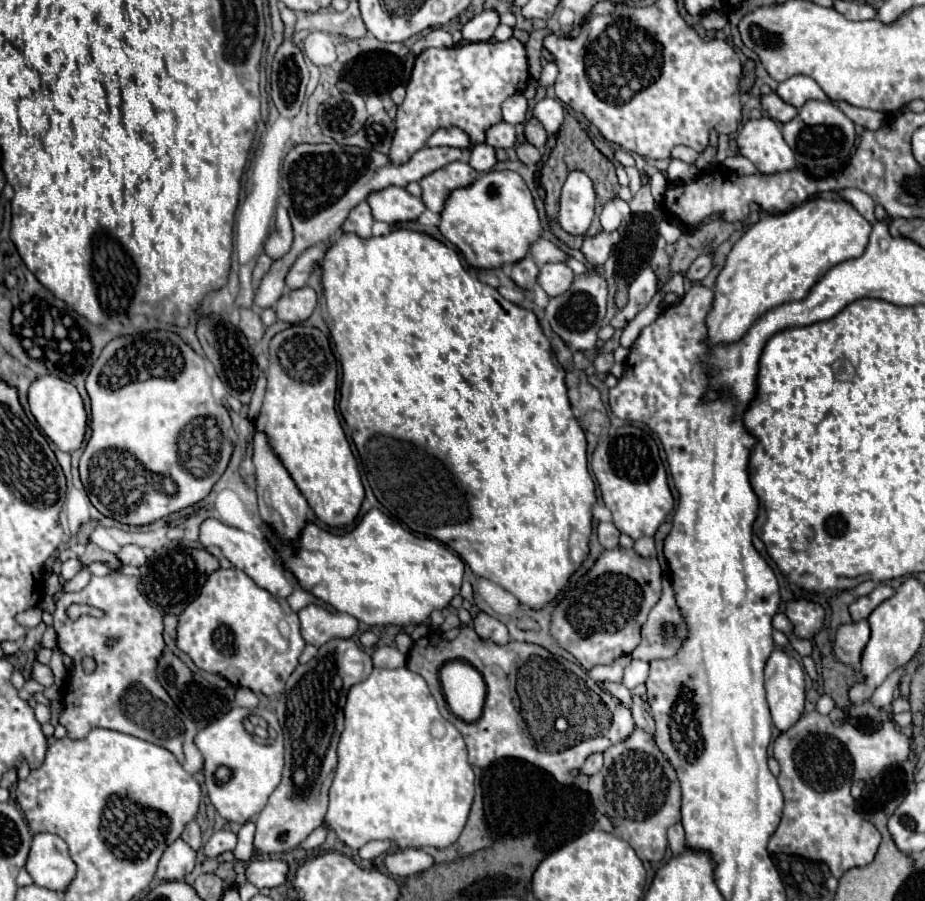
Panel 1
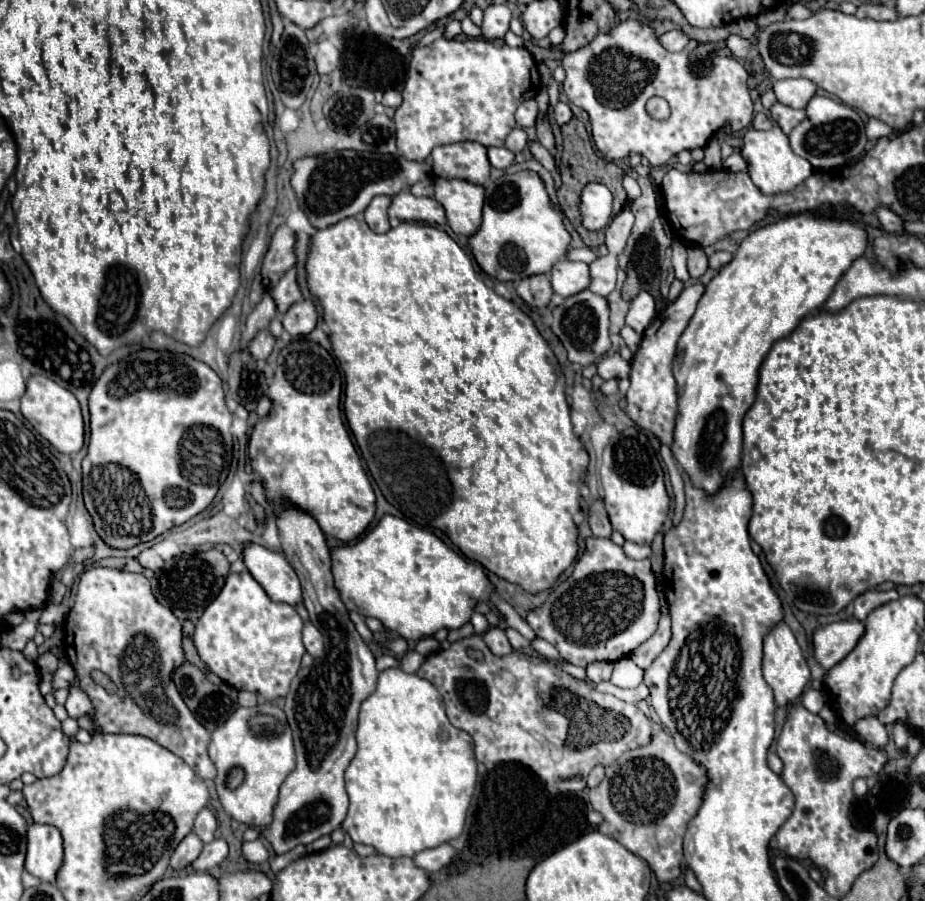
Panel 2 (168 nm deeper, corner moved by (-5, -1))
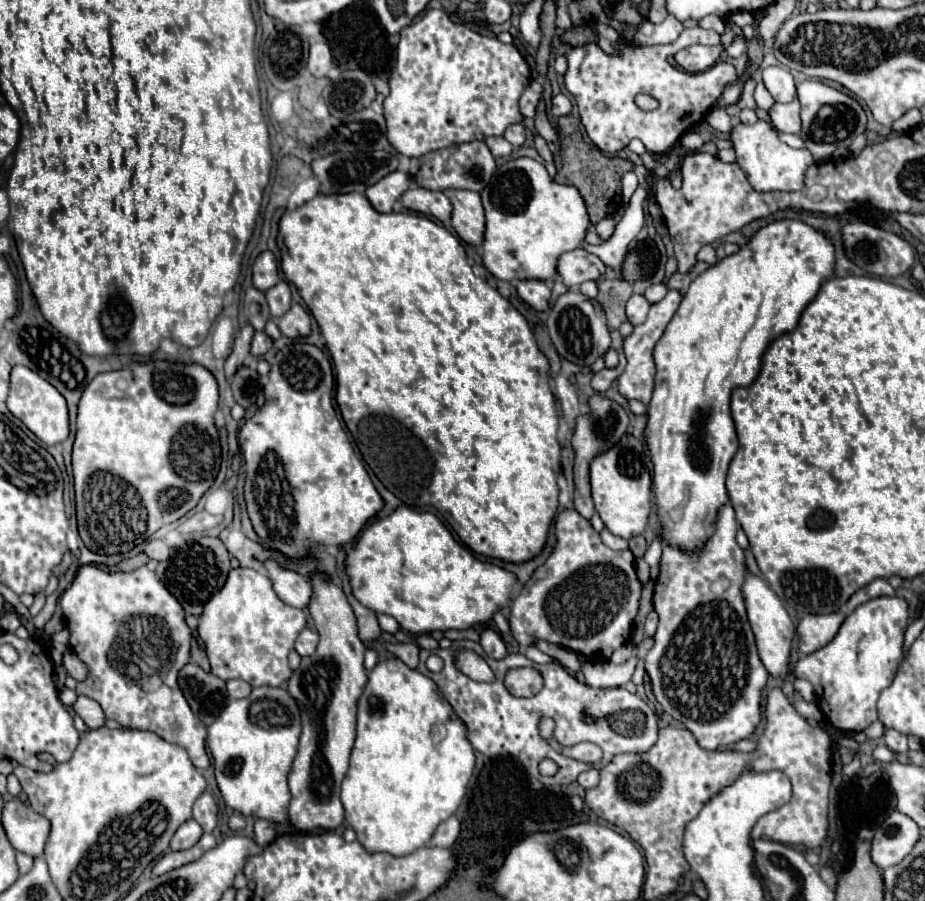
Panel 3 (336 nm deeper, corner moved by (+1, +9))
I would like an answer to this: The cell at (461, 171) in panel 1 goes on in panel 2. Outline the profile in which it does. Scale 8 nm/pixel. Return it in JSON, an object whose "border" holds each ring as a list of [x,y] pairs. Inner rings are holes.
{"border":[[[435,180],[435,200],[445,206],[447,222],[457,236],[471,238],[481,226],[483,188],[463,180]]]}

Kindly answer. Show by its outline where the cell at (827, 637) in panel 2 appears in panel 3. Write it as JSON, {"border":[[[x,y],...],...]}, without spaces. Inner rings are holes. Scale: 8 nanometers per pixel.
{"border":[[[843,612],[805,616],[797,626],[797,636],[801,646],[799,652],[813,654],[817,652],[817,648],[823,648],[825,644],[829,644],[837,636],[843,620],[845,620]]]}

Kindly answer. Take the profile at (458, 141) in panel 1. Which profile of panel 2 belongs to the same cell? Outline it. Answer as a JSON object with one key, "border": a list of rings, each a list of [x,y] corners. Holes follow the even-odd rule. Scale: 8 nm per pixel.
{"border":[[[459,142],[451,146],[437,146],[431,152],[431,168],[437,178],[459,178],[483,186],[489,180],[491,164],[487,148],[477,142]]]}

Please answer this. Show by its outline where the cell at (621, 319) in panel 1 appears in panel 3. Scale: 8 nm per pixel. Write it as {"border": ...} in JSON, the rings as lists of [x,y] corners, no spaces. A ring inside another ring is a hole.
{"border":[[[633,294],[629,300],[627,300],[627,320],[631,324],[641,324],[645,318],[647,318],[647,312],[649,312],[649,302],[645,296],[641,294]]]}

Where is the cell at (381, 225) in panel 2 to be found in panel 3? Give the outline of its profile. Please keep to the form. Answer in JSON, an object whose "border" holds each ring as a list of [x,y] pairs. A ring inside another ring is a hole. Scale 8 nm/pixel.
{"border":[[[399,170],[391,172],[389,176],[381,178],[377,184],[369,186],[365,190],[367,200],[371,202],[371,206],[377,212],[391,212],[393,204],[397,202],[397,198],[411,186],[411,176],[403,174]]]}

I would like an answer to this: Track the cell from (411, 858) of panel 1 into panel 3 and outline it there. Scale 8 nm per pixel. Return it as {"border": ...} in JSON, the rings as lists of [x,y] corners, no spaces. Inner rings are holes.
{"border":[[[451,816],[451,818],[447,818],[445,822],[439,824],[437,832],[433,834],[433,838],[429,840],[427,846],[431,846],[431,848],[449,848],[457,840],[457,836],[459,836],[459,820],[455,816]]]}

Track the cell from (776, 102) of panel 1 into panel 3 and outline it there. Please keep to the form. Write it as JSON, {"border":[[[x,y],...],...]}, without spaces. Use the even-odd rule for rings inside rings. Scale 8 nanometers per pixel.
{"border":[[[793,100],[793,102],[787,102],[787,104],[779,104],[779,102],[773,104],[773,108],[769,110],[769,118],[779,132],[797,134],[801,130],[799,100]]]}

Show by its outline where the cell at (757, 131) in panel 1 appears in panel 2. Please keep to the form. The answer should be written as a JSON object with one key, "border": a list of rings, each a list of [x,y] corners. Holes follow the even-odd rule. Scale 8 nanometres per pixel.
{"border":[[[775,124],[771,130],[759,132],[749,128],[743,136],[743,148],[741,148],[741,156],[747,162],[747,172],[753,180],[753,184],[763,192],[763,194],[781,194],[781,192],[791,192],[795,190],[801,182],[805,182],[811,174],[813,174],[813,166],[797,156],[791,146],[789,146],[789,138],[783,134],[783,130],[779,130],[779,126]]]}

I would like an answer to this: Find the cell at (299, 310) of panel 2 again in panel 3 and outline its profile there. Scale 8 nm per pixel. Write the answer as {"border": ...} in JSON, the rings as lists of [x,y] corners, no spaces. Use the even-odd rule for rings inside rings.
{"border":[[[291,304],[291,308],[281,318],[277,318],[275,324],[279,326],[279,330],[287,338],[307,336],[311,332],[311,328],[309,328],[309,314],[305,312],[305,308],[301,304]]]}

